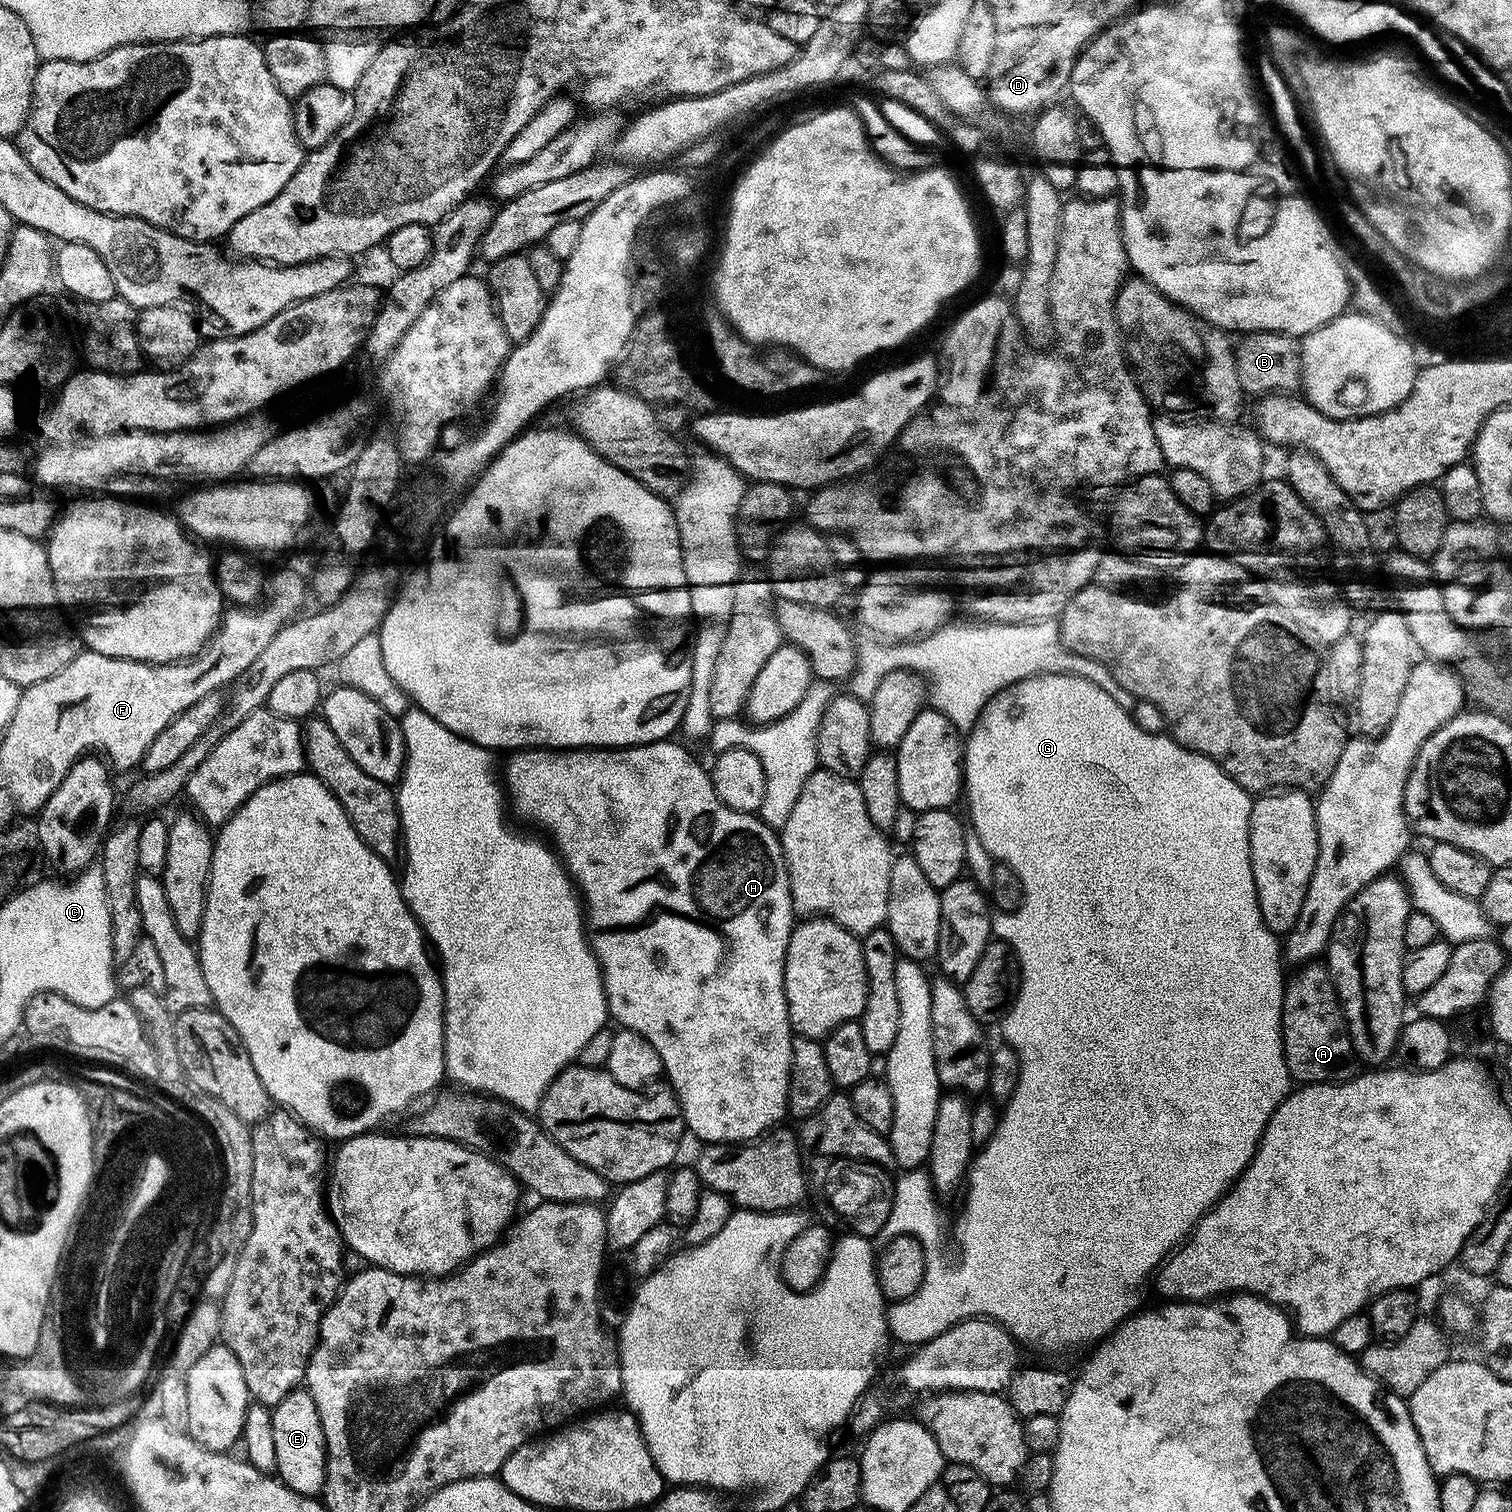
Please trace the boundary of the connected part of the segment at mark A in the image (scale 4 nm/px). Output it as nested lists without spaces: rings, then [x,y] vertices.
[[[1309,962],[1299,969],[1296,977],[1287,981],[1284,989],[1284,1009],[1280,1015],[1280,1029],[1284,1032],[1284,1059],[1288,1062],[1289,1073],[1305,1085],[1347,1082],[1357,1075],[1358,1057],[1348,1035],[1348,1022],[1344,1018],[1341,997],[1332,976],[1320,965]]]

